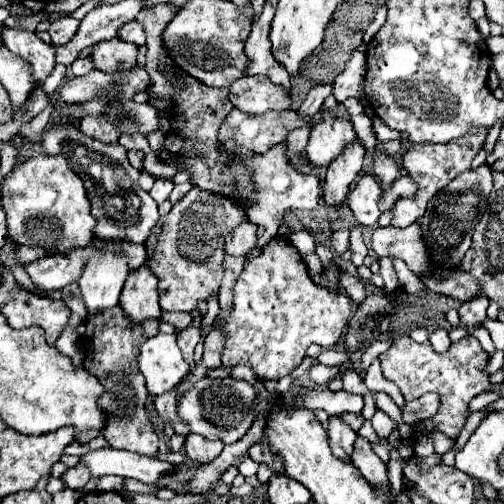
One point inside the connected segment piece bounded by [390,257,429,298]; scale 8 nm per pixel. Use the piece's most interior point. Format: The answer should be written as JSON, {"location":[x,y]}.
{"location":[412,284]}

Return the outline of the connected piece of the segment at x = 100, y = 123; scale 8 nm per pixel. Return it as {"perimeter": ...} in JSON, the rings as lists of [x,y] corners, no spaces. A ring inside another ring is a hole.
{"perimeter":[[[84,117],[80,123],[80,131],[102,143],[116,143],[120,137],[114,125],[110,125],[104,117]]]}

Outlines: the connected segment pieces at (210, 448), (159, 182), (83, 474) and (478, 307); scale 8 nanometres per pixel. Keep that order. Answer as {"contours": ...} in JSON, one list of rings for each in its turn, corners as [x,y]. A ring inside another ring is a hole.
{"contours":[[[[190,433],[190,437],[186,437],[186,443],[184,443],[184,451],[186,455],[198,463],[198,465],[204,465],[204,463],[210,463],[214,461],[220,451],[222,451],[222,443],[220,441],[206,441],[204,437],[198,437],[194,433]]],[[[156,179],[156,183],[154,183],[154,187],[152,187],[152,191],[150,191],[150,197],[160,205],[160,203],[164,203],[166,199],[168,199],[168,195],[170,195],[170,191],[174,189],[174,183],[172,183],[172,179]]],[[[76,465],[76,467],[70,467],[64,475],[62,475],[62,479],[64,479],[64,483],[70,487],[70,489],[76,489],[76,491],[80,491],[86,483],[88,483],[88,479],[90,479],[90,471],[88,471],[88,467],[86,465]]],[[[476,297],[470,301],[464,301],[458,309],[460,315],[460,325],[466,329],[478,327],[486,319],[486,309],[488,309],[488,297]]]]}

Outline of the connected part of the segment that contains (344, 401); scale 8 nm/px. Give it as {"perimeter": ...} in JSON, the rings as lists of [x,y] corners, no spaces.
{"perimeter":[[[302,389],[298,395],[294,395],[294,403],[298,407],[306,407],[306,409],[324,409],[328,415],[360,413],[364,407],[364,401],[360,395],[352,395],[346,391],[332,393],[328,389],[324,389],[324,391]]]}

